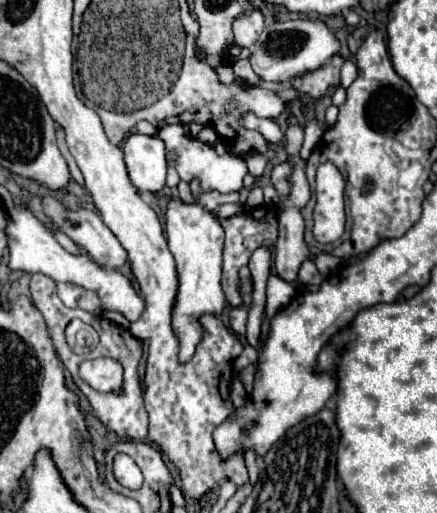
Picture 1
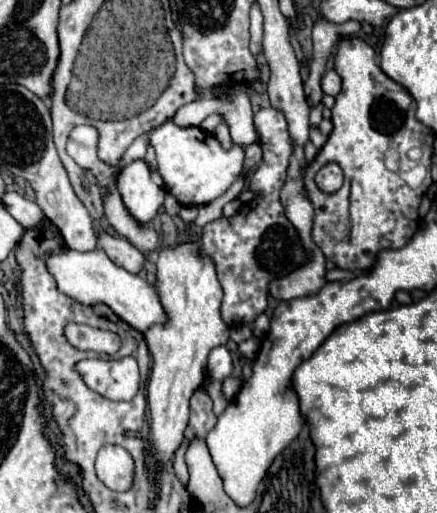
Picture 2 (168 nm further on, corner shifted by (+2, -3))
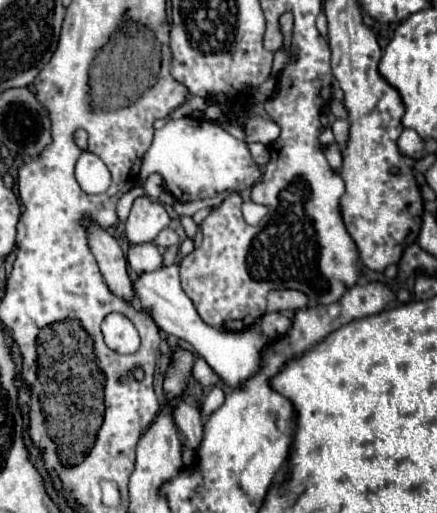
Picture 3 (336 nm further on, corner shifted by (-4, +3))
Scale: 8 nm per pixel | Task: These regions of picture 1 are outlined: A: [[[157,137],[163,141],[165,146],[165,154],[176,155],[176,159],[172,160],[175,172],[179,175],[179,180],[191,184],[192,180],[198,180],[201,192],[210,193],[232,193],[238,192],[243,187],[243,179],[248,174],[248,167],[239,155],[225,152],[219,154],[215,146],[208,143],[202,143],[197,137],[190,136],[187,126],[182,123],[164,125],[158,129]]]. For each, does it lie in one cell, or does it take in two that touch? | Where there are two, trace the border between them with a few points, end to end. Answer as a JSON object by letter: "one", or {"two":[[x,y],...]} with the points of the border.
{"A":"one"}

